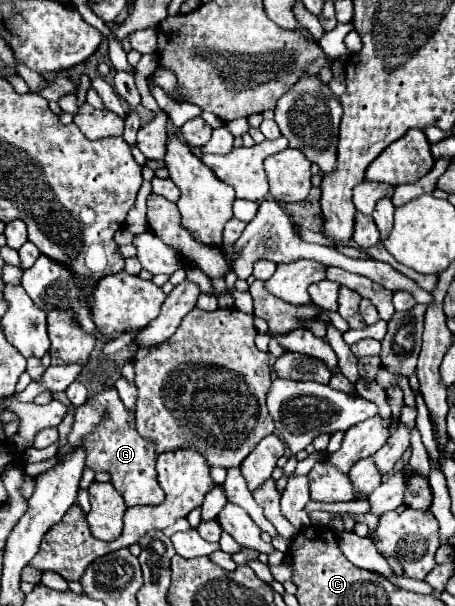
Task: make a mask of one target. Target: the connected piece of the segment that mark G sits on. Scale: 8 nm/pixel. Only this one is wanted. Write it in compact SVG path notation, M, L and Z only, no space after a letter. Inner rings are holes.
M115 388L95 394L85 406L77 408L73 430L69 434L69 444L63 448L61 454L65 454L65 450L69 450L69 446L75 446L77 442L81 442L81 438L85 438L85 434L93 434L93 442L89 442L87 466L97 472L109 470L111 484L119 490L119 494L123 496L127 506L135 506L135 504L153 506L153 504L161 504L165 500L165 494L157 482L157 472L155 472L157 452L153 450L153 446L149 446L149 442L145 442L145 438L141 438L137 434L135 418L129 410L125 410ZM103 412L107 412L107 418L103 422L99 422Z

